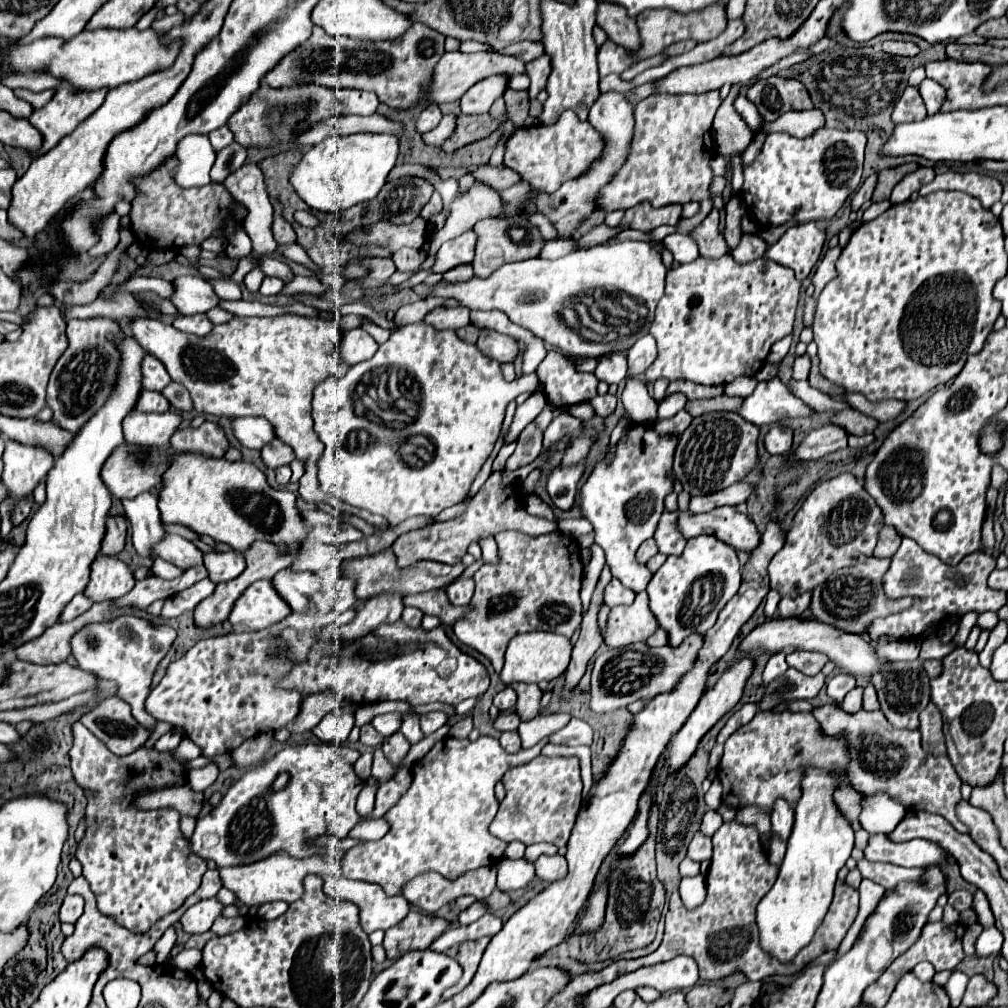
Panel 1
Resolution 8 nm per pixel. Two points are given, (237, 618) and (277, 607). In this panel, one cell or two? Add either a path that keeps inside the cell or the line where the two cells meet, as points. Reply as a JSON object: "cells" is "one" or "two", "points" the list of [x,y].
{"cells":"one","points":[[257,608]]}

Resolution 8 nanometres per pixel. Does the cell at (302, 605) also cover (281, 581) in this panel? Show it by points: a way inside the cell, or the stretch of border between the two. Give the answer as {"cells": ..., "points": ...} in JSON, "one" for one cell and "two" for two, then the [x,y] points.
{"cells":"one","points":[[293,593]]}

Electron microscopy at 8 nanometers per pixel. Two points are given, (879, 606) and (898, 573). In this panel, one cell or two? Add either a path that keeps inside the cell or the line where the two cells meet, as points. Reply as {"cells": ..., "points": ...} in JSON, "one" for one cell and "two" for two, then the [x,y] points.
{"cells":"two","points":[[908,597],[898,600],[887,600],[886,594],[882,589],[882,577],[890,568],[890,558]]}

